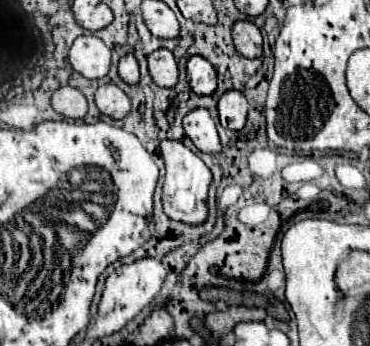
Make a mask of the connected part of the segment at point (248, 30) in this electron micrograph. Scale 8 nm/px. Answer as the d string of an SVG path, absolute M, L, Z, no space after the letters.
M239 20L233 24L233 42L239 54L243 54L245 58L259 58L261 56L261 46L263 46L263 38L259 28L249 22L249 20Z

